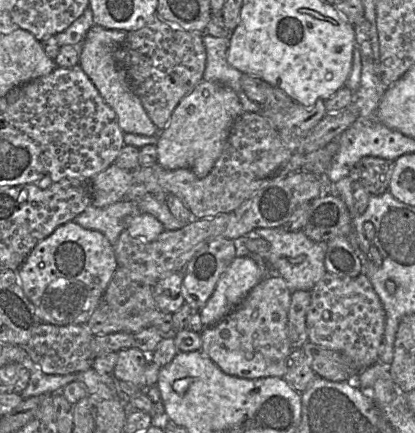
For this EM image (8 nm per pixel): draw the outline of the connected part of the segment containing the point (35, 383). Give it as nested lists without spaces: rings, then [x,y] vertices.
[[[27,357],[21,364],[30,372],[28,385],[20,393],[23,399],[60,392],[65,385],[77,379],[76,374],[45,374],[39,366],[35,365],[30,357]]]

